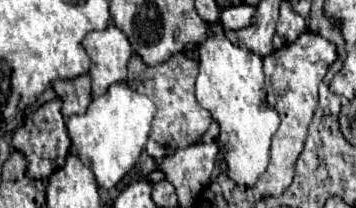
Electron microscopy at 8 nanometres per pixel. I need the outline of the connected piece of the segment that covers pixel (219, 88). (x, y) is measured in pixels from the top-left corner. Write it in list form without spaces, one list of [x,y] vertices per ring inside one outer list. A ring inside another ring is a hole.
[[[219,22],[207,24],[207,40],[199,44],[199,74],[195,86],[197,102],[219,122],[219,136],[227,136],[227,148],[219,156],[219,164],[227,162],[229,178],[237,184],[257,182],[269,160],[271,138],[279,128],[279,116],[271,108],[263,108],[263,56],[231,44]]]

